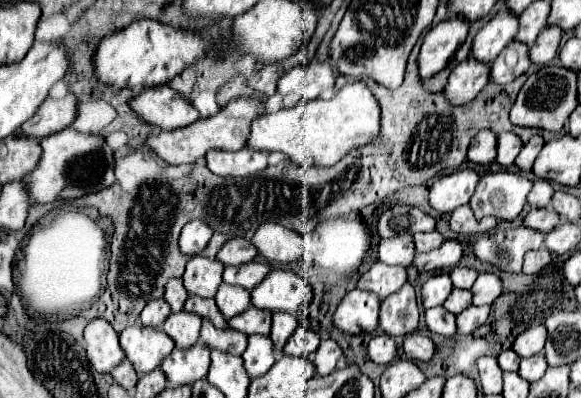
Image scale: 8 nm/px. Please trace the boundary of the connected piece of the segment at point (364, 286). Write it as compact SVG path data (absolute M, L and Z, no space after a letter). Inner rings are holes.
M374 263L358 281L358 289L362 291L372 291L382 299L398 291L406 283L406 269L404 267L394 267L394 265L384 265L384 263Z

